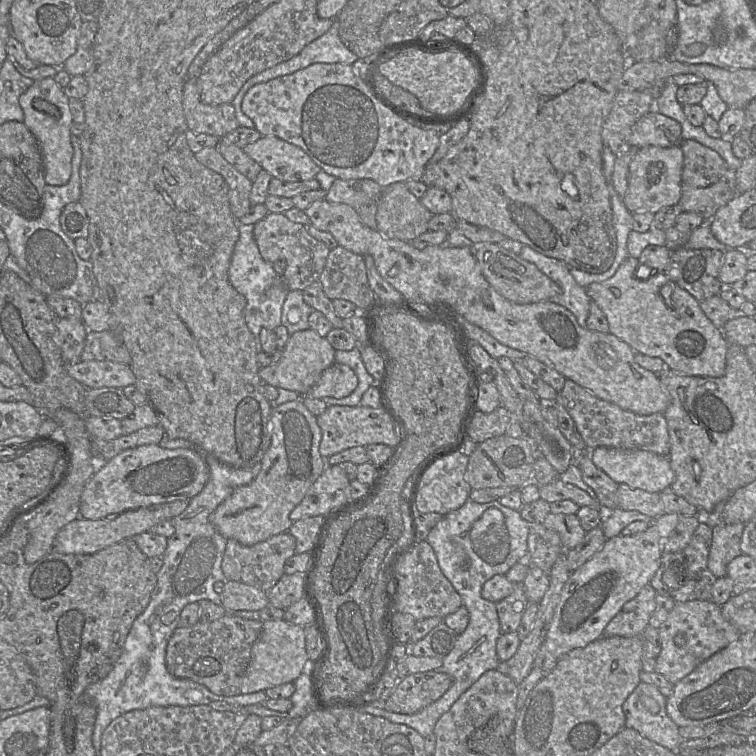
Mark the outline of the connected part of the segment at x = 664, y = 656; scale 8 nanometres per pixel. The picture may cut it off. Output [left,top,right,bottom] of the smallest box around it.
[654,599,741,685]

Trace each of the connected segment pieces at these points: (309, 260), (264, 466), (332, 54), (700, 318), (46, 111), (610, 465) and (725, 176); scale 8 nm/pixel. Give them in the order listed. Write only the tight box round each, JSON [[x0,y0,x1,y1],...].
[[253,212,330,291],[209,400,327,546],[232,20,358,128],[586,256,729,377],[19,77,74,186],[590,447,675,493],[681,140,739,220]]

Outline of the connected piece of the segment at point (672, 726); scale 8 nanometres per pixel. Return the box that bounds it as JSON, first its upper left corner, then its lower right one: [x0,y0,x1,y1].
[623,682,683,751]

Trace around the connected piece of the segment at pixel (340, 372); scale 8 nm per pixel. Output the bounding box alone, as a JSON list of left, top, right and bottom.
[303,362,357,399]

